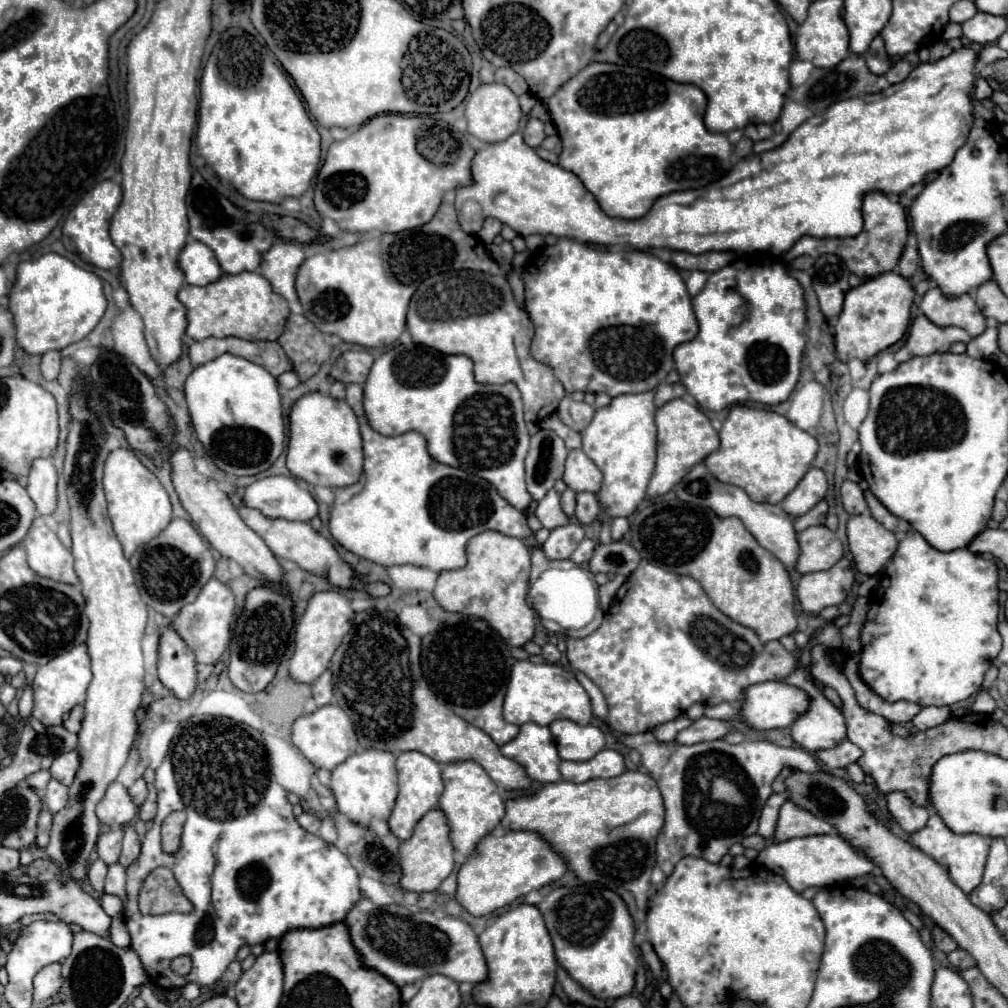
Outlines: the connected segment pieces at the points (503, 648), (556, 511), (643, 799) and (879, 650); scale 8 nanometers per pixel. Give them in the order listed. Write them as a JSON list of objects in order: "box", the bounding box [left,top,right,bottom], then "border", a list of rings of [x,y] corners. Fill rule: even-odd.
[{"box":[422,616,520,746],"border":[[[466,616],[466,620],[458,618],[454,624],[448,624],[422,638],[422,672],[424,672],[424,678],[430,686],[430,690],[436,696],[440,694],[440,700],[444,698],[450,704],[450,708],[454,710],[454,714],[458,714],[466,722],[484,730],[498,746],[504,746],[506,742],[516,738],[516,734],[520,730],[518,726],[508,724],[502,718],[502,702],[504,702],[504,694],[508,688],[512,664],[514,664],[514,658],[510,656],[508,644],[488,626],[488,622],[474,618],[474,616]]]},{"box":[536,488,570,530],"border":[[[552,488],[540,502],[536,508],[536,516],[542,522],[544,528],[554,530],[558,526],[566,526],[570,524],[570,518],[564,514],[564,510],[560,508],[560,494]]]},{"box":[500,770,664,910],"border":[[[626,770],[622,776],[608,780],[598,778],[582,784],[562,780],[558,784],[546,784],[532,794],[506,800],[506,814],[500,826],[504,830],[540,834],[582,882],[620,886],[646,910],[650,874],[656,864],[652,846],[664,826],[660,790],[656,790],[648,772]]]},{"box":[858,530,1002,706],"border":[[[910,530],[904,536],[904,540],[900,540],[900,546],[898,546],[894,558],[886,564],[886,568],[880,576],[878,590],[872,594],[870,610],[868,610],[866,622],[862,626],[862,636],[860,636],[860,642],[862,642],[860,664],[858,664],[860,678],[872,688],[872,692],[876,692],[886,702],[906,700],[906,702],[914,702],[918,706],[952,706],[952,704],[958,704],[962,700],[968,700],[970,696],[974,696],[976,692],[982,690],[984,674],[988,672],[988,668],[992,666],[992,662],[996,660],[996,656],[1002,650],[1002,636],[998,632],[998,610],[1000,610],[998,592],[1000,592],[998,590],[998,568],[992,560],[986,560],[980,554],[974,554],[968,548],[952,550],[952,552],[938,552],[918,532]]]}]

